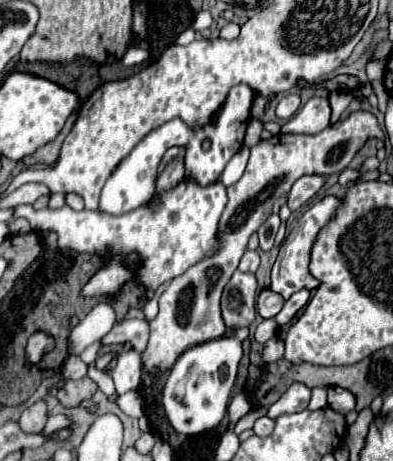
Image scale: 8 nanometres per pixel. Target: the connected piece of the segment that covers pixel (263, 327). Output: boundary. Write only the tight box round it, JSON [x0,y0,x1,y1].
[255,319,279,343]

